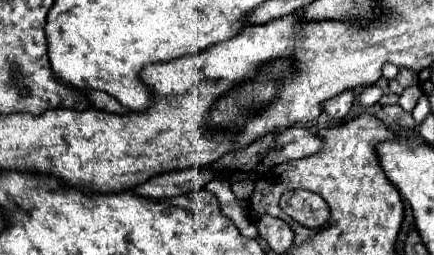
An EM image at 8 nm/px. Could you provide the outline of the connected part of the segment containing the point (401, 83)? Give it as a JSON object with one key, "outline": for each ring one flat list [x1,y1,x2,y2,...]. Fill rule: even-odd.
{"outline":[[400,68,398,76,396,76,394,80,390,80,390,92,402,94,408,86,416,86,416,84,418,84,416,80,418,80,418,78,416,78,416,72,410,72,410,70,406,70,406,68]]}

